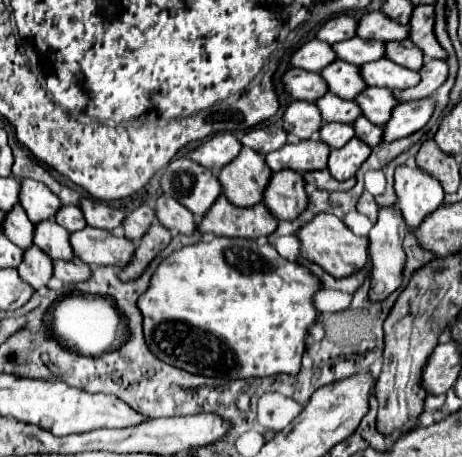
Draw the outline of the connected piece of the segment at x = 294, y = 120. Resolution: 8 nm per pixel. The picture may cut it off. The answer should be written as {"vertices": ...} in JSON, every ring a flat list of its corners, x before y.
{"vertices":[[292,100,282,114,282,122,284,122,284,130,290,136,298,136,304,140,304,138,312,138,320,130,322,116,312,102]]}

